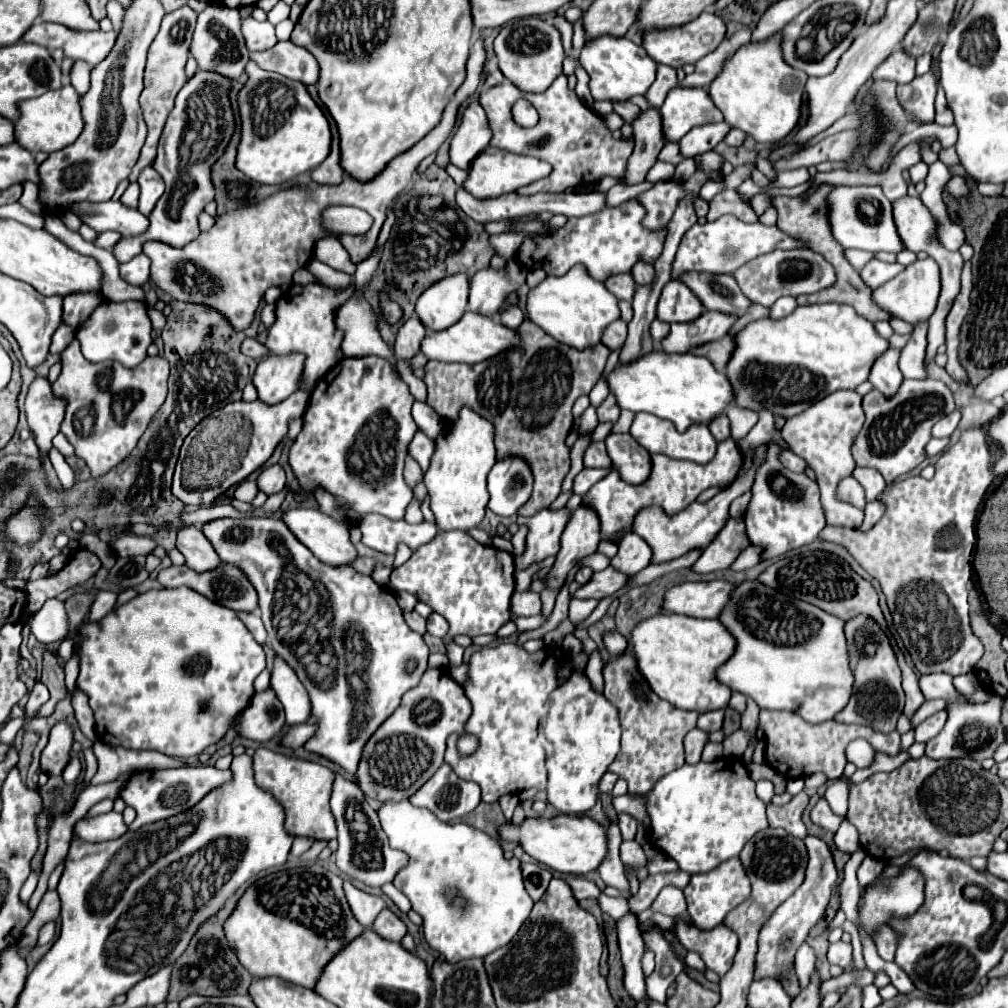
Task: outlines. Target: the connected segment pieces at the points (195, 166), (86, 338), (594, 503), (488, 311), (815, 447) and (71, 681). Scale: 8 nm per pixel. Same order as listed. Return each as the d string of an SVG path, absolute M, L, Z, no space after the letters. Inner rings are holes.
M198 70L178 92L176 106L166 120L158 146L158 156L154 160L156 172L166 182L166 192L162 194L162 198L158 200L156 208L150 214L148 232L136 238L122 238L112 248L120 264L130 262L136 254L140 254L142 244L146 240L160 240L174 248L182 248L194 238L198 238L200 234L198 216L204 210L204 206L214 200L214 184L210 182L210 168L214 166L214 162L218 162L218 158L222 158L226 146L230 144L236 132L230 88L232 88L230 78L208 70Z
M102 302L76 330L76 340L82 346L84 358L90 362L116 360L126 368L136 368L152 344L152 324L142 302Z
M724 440L718 444L718 452L714 460L710 460L706 466L698 466L692 462L682 462L682 460L672 460L662 454L652 456L652 474L650 480L644 486L630 486L622 482L620 474L612 470L606 478L602 478L598 484L594 484L588 494L582 498L582 504L592 508L598 514L600 520L600 534L602 538L610 540L620 532L630 532L634 526L634 518L642 508L648 506L660 506L666 514L678 514L686 510L704 490L712 486L724 486L726 482L734 480L738 470L742 466L742 454L738 452L734 440Z
M510 258L506 268L498 272L492 268L480 270L470 282L468 310L484 316L494 316L502 306L502 300L526 282L527 274L528 270L522 268L518 258Z
M838 390L834 394L828 394L820 402L812 404L806 408L802 414L796 414L794 418L788 418L784 428L782 428L782 438L788 442L790 450L804 458L810 468L816 472L818 486L822 492L822 508L826 516L828 526L846 526L846 528L860 528L864 520L864 512L838 502L836 500L836 484L844 478L850 476L854 470L854 460L852 460L852 442L854 434L862 430L862 422L866 420L864 410L860 406L862 398L852 392L852 390Z
M72 656L72 660L64 666L64 670L66 670L66 688L68 688L68 694L74 694L76 678L78 678L78 658Z

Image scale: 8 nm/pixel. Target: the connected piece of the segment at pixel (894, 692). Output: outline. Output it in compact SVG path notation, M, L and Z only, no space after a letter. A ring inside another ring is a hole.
M860 614L846 622L846 638L848 638L850 666L856 682L848 706L834 720L846 724L866 724L884 734L894 732L898 714L902 712L904 706L904 690L900 686L900 670L888 636L884 634L878 622Z

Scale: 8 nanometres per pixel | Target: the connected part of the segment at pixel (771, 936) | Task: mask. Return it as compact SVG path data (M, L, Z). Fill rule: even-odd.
M806 836L804 842L806 842L808 854L810 854L810 862L806 868L806 880L786 902L782 902L776 908L772 918L762 926L760 938L758 938L758 954L756 954L756 958L758 958L756 972L754 972L756 980L766 978L766 976L770 976L770 978L788 978L790 976L790 968L794 964L796 950L806 940L808 932L824 918L832 892L836 890L836 886L840 882L830 846L822 838L816 838L816 836Z

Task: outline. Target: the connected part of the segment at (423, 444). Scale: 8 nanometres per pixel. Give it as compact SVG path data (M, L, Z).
M416 432L414 440L408 446L408 454L422 466L422 470L428 468L432 452L434 452L434 440L430 436L426 436L424 432Z

